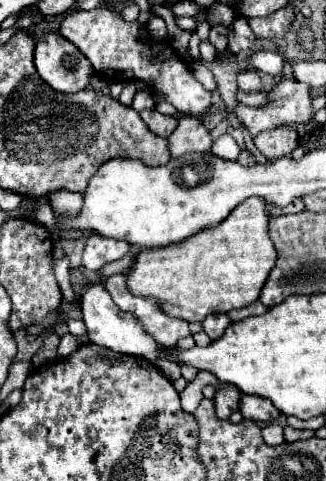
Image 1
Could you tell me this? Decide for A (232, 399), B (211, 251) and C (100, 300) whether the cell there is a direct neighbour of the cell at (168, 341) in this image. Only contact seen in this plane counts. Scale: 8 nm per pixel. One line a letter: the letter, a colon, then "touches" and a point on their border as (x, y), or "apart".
A: apart
B: touches (154, 300)
C: touches (135, 319)

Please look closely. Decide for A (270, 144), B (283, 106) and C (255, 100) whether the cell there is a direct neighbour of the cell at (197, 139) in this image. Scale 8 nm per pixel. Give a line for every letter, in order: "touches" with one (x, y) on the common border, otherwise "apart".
A: apart
B: apart
C: apart

